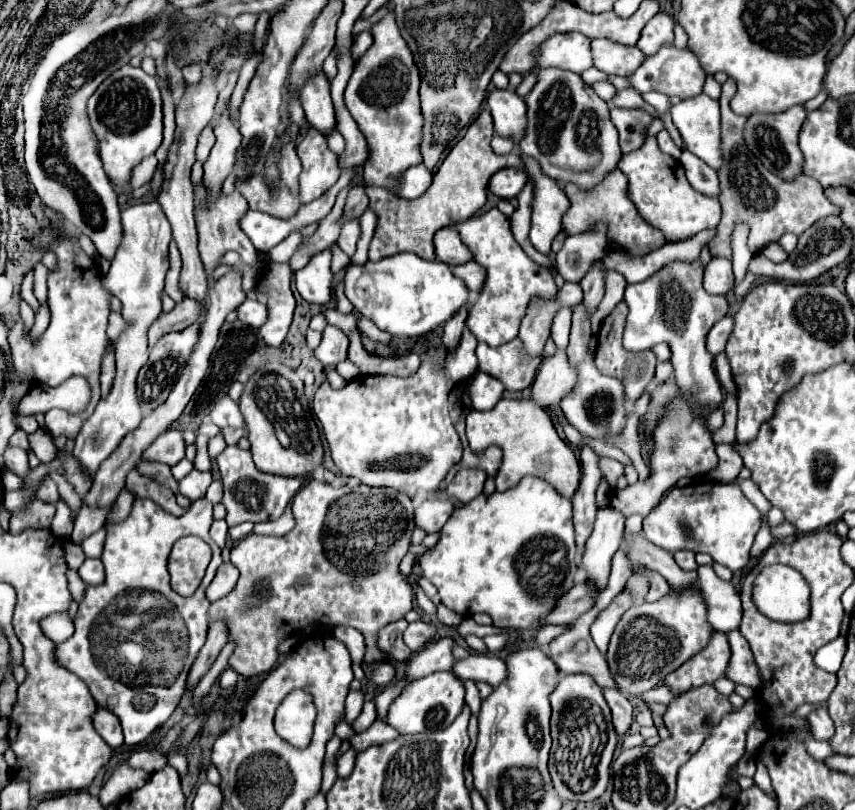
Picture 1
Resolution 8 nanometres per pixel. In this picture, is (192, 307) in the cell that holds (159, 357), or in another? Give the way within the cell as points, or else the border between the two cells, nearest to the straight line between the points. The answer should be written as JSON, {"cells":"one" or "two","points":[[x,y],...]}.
{"cells":"two","points":[[150,346],[155,345],[164,334],[185,330],[195,321],[198,321],[201,313],[204,312]]}

